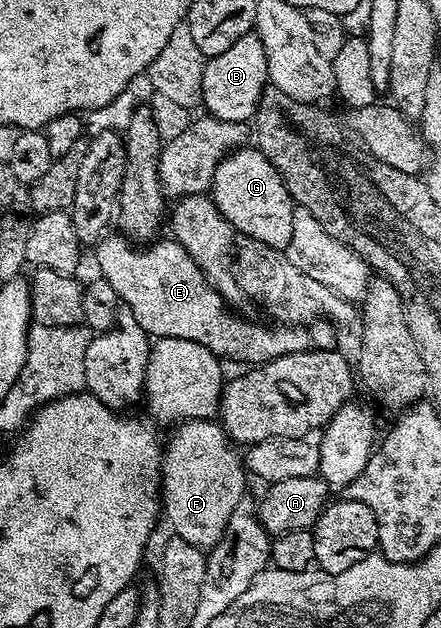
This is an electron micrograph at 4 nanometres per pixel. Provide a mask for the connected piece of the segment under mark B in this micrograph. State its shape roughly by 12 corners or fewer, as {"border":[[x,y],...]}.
{"border":[[248,32],[208,57],[201,104],[208,115],[252,121],[269,71]]}

